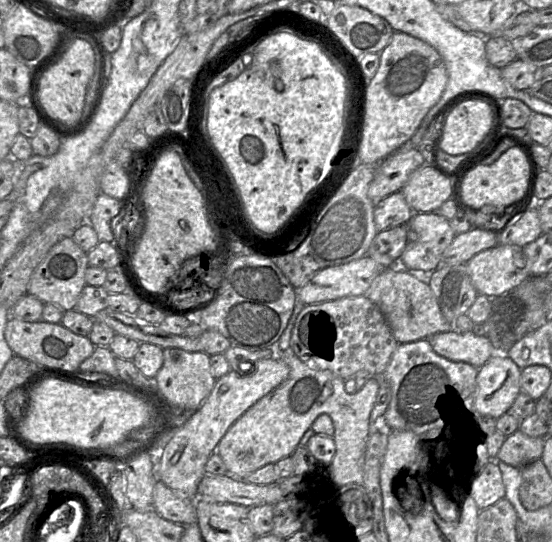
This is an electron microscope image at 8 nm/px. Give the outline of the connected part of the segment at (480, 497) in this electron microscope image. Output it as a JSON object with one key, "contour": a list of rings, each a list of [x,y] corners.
{"contour":[[[490,461],[468,488],[479,510],[494,505],[505,498],[505,485],[496,461]]]}

